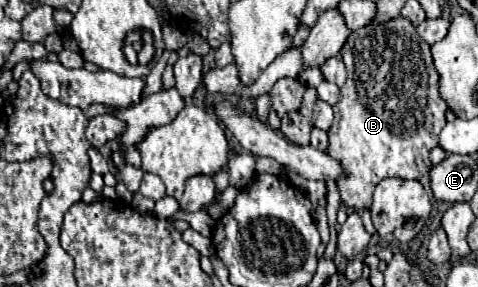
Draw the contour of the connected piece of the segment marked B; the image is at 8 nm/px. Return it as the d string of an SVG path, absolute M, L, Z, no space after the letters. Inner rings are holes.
M403 16L351 32L341 48L341 56L347 64L347 82L341 88L341 100L335 104L335 122L329 128L329 156L339 160L345 168L345 178L339 178L337 182L341 200L349 208L361 212L371 206L373 190L381 180L393 176L419 180L429 172L429 150L439 144L447 102L439 96L439 74L433 66L429 44L417 36L417 28Z

